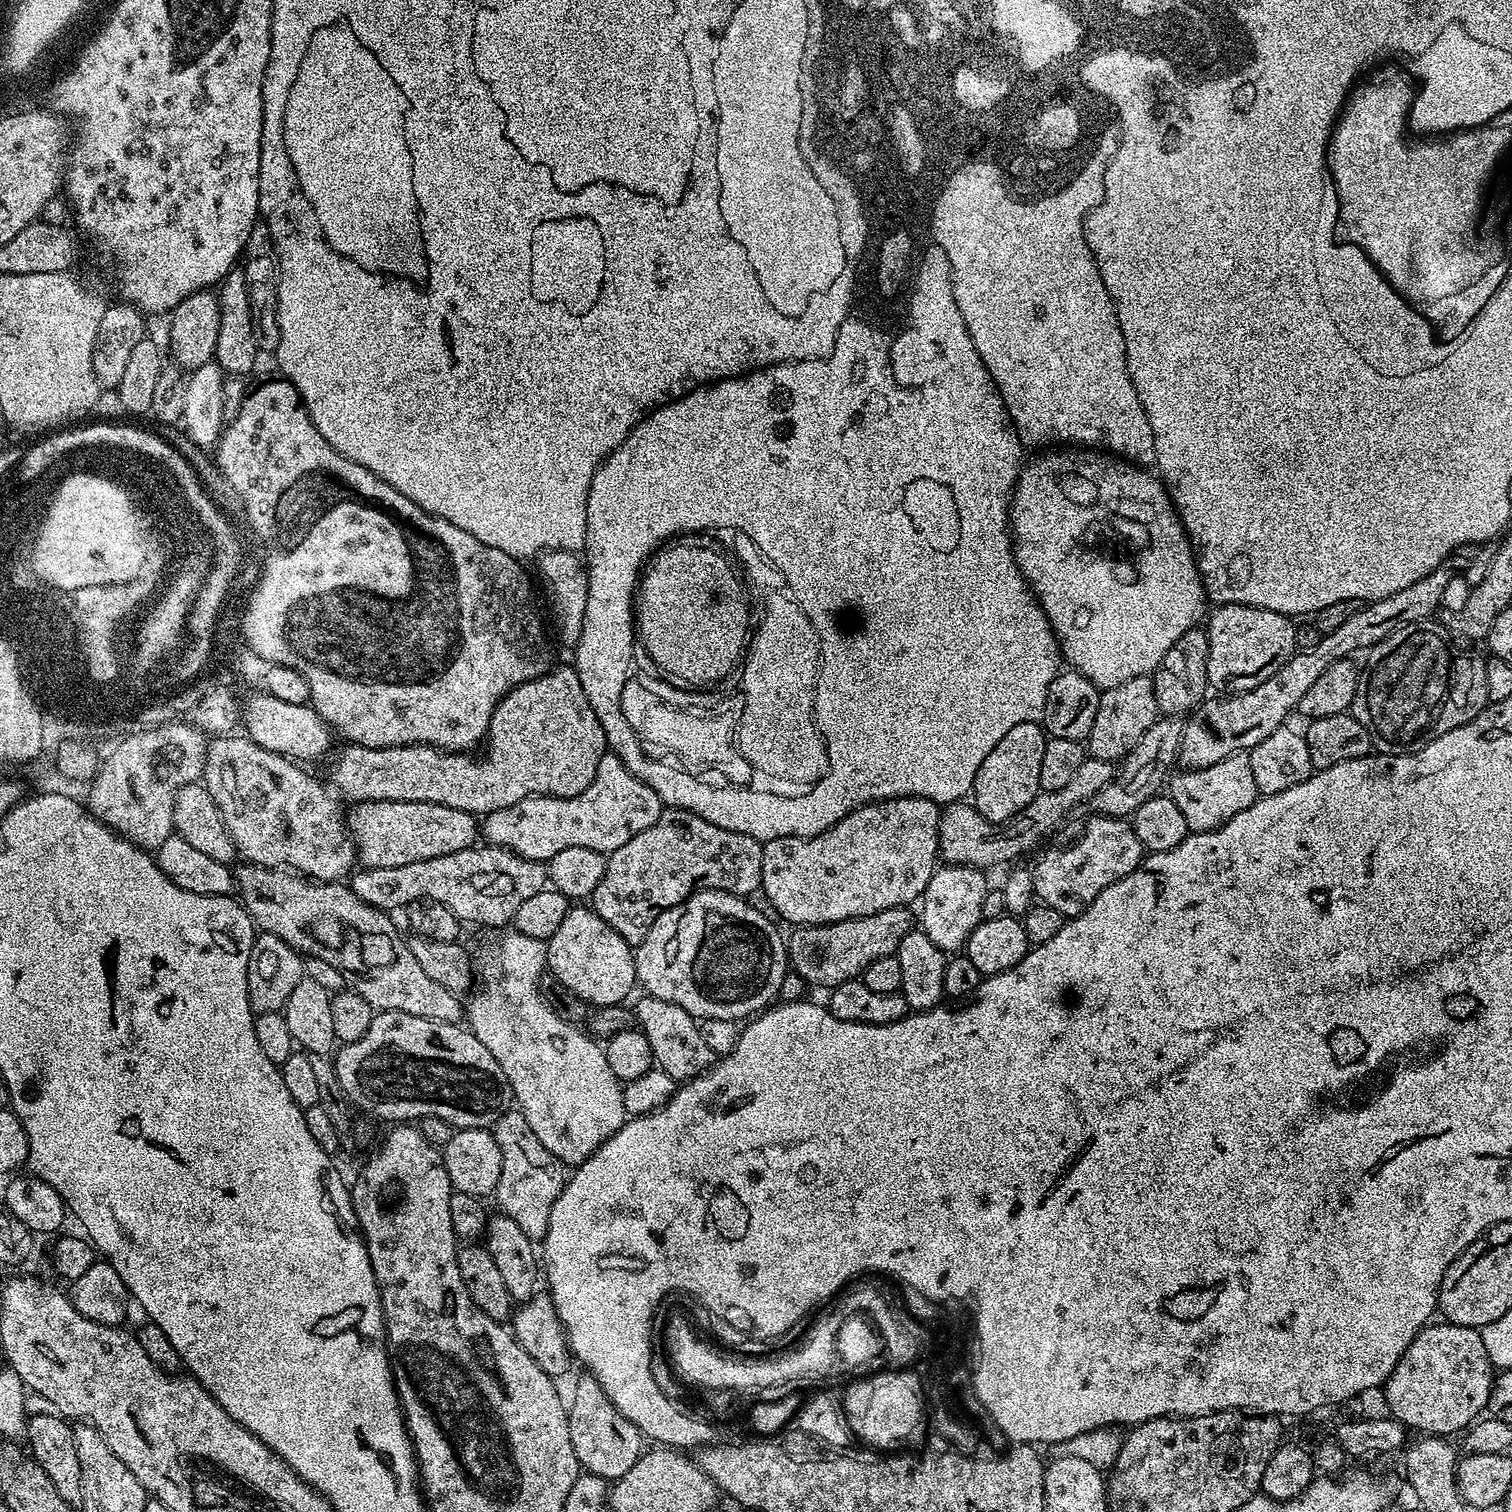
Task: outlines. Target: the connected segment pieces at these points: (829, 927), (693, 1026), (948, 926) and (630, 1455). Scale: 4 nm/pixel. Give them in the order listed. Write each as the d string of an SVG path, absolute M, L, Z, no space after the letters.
M907 907L891 908L890 910L882 910L878 914L859 916L833 924L806 924L793 927L791 929L792 937L789 935L786 940L791 971L795 975L801 976L805 985L812 987L813 984L816 988L824 988L823 990L836 988L847 980L861 979L866 966L870 966L870 962L878 962L878 958L895 956L904 935L913 931L914 916L913 913L911 916L908 911Z
M647 994L641 997L636 1008L634 1007L634 1020L640 1031L646 1034L646 1042L650 1042L655 1067L670 1074L670 1078L677 1082L692 1080L702 1075L707 1068L711 1068L714 1054L702 1038L697 1017L691 1016L674 1002L662 1002L662 998L654 998Z
M944 864L937 867L930 878L922 899L919 901L919 927L945 954L956 954L967 945L970 934L984 919L982 902L990 887L985 873L978 868L967 868L965 864Z
M584 1374L573 1386L572 1400L570 1396L567 1410L570 1442L574 1442L574 1454L585 1473L614 1482L622 1474L626 1474L626 1470L630 1470L634 1462L638 1462L646 1444L645 1437L638 1430L638 1426L630 1422L630 1418L626 1418L616 1409L606 1390L602 1390L600 1383L591 1374Z

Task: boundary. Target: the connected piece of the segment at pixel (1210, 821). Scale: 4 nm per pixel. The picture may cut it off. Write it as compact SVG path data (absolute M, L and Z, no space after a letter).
M1244 754L1227 756L1222 758L1222 762L1214 762L1214 766L1178 772L1167 781L1166 795L1178 810L1182 810L1189 833L1216 831L1230 822L1234 814L1242 814L1242 810L1249 808L1260 796L1258 786L1254 786L1250 762Z

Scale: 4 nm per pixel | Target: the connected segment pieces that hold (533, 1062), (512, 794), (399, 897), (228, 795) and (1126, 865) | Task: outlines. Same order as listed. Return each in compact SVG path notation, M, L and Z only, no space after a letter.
M515 930L501 932L504 933L497 940L490 941L481 950L480 960L478 956L478 980L481 984L480 989L478 984L471 993L472 1001L469 1004L467 1001L466 1024L478 1042L498 1058L498 1066L502 1066L502 1074L506 1074L508 1085L512 1087L518 1110L526 1122L530 1122L530 1130L538 1134L538 1142L542 1142L542 1146L546 1146L546 1150L550 1150L550 1154L558 1157L565 1166L579 1166L624 1124L624 1090L606 1063L603 1047L583 1027L558 1018L558 1014L550 1010L545 993L541 991L542 980L540 984L540 975L545 975L548 962L545 941L526 938L526 934Z
M560 666L553 667L551 673L547 676L539 676L533 680L527 680L522 682L516 688L512 688L508 691L501 700L496 704L496 709L494 714L490 718L490 726L488 727L488 735L483 741L482 749L484 748L484 753L481 756L472 756L476 754L469 754L468 752L446 752L439 748L434 748L430 744L399 744L393 748L367 748L361 744L349 743L347 745L348 749L337 758L336 761L332 764L332 780L330 779L330 784L333 789L338 790L339 795L343 797L345 801L348 802L359 802L361 800L389 800L390 802L430 802L431 804L441 804L442 806L450 806L454 810L466 810L467 812L472 813L473 816L477 818L483 818L488 815L488 813L493 812L494 810L502 810L506 806L514 806L514 802L522 802L526 798L531 796L557 796L558 798L570 798L571 796L577 796L582 794L582 790L586 790L586 786L590 786L590 782L594 782L594 778L598 774L598 762L602 762L605 752L609 751L608 739L606 734L602 730L602 722L598 722L598 714L594 714L594 710L590 706L590 702L586 698L586 690L582 690L582 682L578 682L578 674L576 673L575 667L568 666L568 668L560 668Z
M485 843L484 848L480 847L442 854L442 858L426 858L426 862L410 862L407 866L366 868L368 897L364 901L376 902L377 910L404 910L416 900L426 900L444 904L461 922L511 925L518 909L549 883L547 863L522 858L495 844Z
M236 735L208 740L202 783L222 814L237 853L263 868L291 870L321 882L343 881L358 857L341 797L325 781L324 785L303 772L297 761L258 746L247 735Z
M1095 814L1089 817L1073 844L1065 848L1048 848L1037 858L1036 864L1031 865L1036 900L1054 906L1054 910L1065 918L1086 910L1086 906L1106 890L1106 886L1126 878L1126 874L1139 868L1146 855L1142 842L1138 842L1138 834L1134 834L1127 819Z

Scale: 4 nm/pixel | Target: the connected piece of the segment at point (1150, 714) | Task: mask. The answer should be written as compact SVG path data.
M1151 675L1118 682L1118 686L1103 689L1099 695L1097 713L1086 739L1086 752L1093 760L1119 762L1127 752L1134 750L1134 746L1138 746L1138 738L1142 738L1158 718Z

